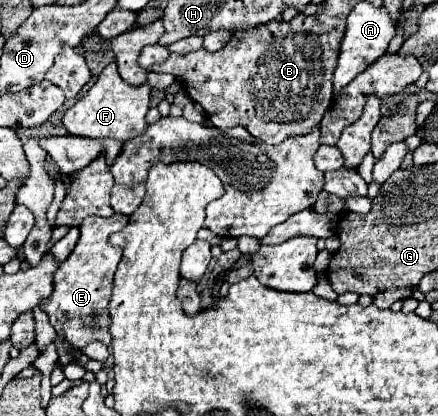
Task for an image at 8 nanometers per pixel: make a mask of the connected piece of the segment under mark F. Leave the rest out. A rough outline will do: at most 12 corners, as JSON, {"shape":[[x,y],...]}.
{"shape":[[109,63],[63,115],[67,133],[117,141],[147,127],[151,87]]}

